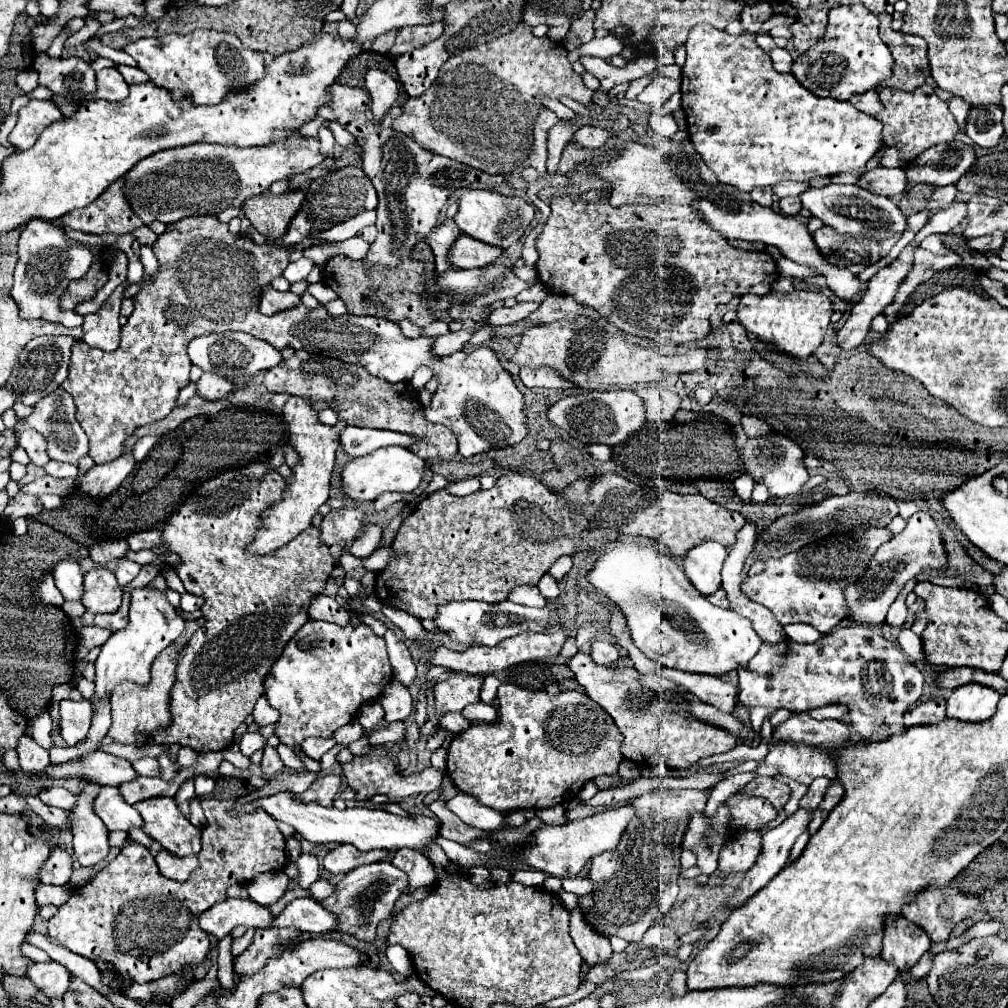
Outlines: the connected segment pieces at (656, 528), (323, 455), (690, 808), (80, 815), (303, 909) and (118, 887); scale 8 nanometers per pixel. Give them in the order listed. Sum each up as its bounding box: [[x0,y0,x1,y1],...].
[[377,473,745,619],[249,397,341,555],[577,789,709,943],[71,783,111,867],[273,897,337,935],[49,771,317,983]]

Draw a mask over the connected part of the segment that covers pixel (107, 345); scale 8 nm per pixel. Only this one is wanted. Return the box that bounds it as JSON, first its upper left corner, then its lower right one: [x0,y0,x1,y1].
[83,283,127,353]

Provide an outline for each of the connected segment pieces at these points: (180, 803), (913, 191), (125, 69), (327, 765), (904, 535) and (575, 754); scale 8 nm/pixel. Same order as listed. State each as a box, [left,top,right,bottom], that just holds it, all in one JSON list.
[[175,779,195,817],[899,183,935,217],[117,65,149,83],[319,745,343,773],[845,511,947,625],[447,683,623,813]]

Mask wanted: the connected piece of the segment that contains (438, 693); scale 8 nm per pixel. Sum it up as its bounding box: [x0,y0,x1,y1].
[419,673,485,733]

